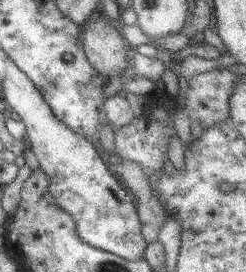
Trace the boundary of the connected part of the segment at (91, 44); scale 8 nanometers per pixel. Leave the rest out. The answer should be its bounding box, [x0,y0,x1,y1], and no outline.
[81,18,130,78]

